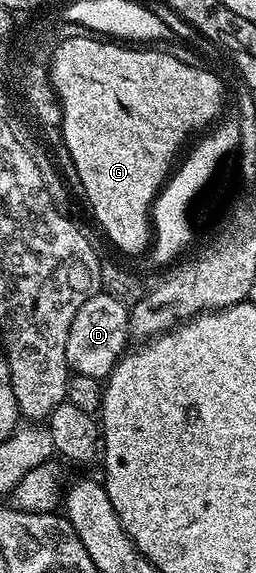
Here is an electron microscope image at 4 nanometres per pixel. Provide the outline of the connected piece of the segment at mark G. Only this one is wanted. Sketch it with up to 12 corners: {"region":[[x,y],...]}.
{"region":[[97,36],[48,64],[61,138],[125,254],[221,82]]}

